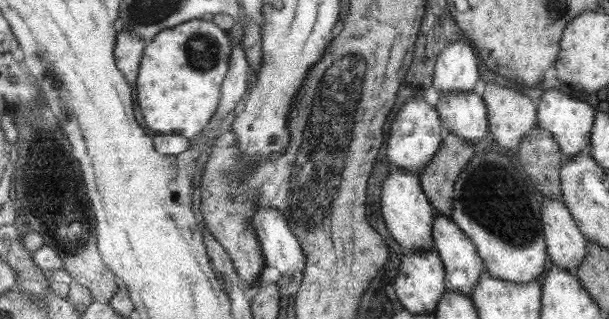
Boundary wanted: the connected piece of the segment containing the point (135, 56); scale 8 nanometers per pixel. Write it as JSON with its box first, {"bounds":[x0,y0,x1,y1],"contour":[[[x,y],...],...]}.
{"bounds":[114,31,146,83],"contour":[[[117,31],[114,43],[114,61],[118,69],[126,77],[127,83],[137,81],[137,73],[142,61],[142,53],[146,44],[141,37],[131,35],[129,31]]]}

